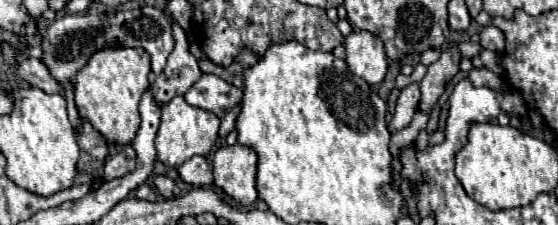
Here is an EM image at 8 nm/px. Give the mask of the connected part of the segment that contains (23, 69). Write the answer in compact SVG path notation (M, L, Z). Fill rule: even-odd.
M23 58L21 62L17 62L17 74L31 86L41 88L47 94L61 94L65 96L65 90L61 88L61 84L51 76L51 72L47 72L47 66L37 60L37 58Z

